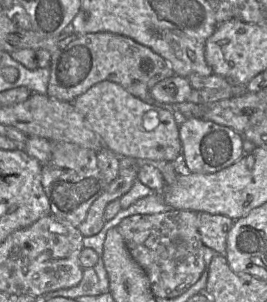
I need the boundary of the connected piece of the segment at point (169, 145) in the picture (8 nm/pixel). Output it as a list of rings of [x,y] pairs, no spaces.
[[[104,80],[71,102],[104,145],[119,157],[136,157],[182,163],[179,117],[169,109],[150,105],[118,83]]]

